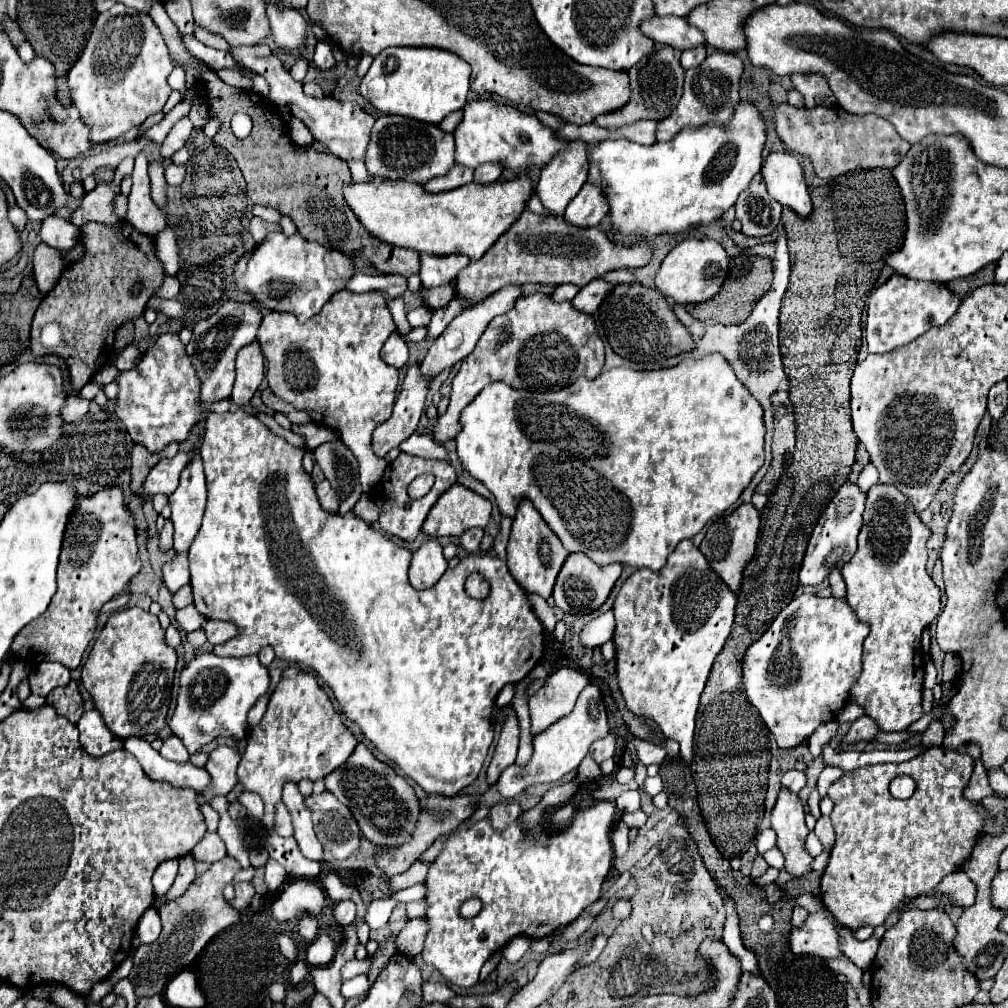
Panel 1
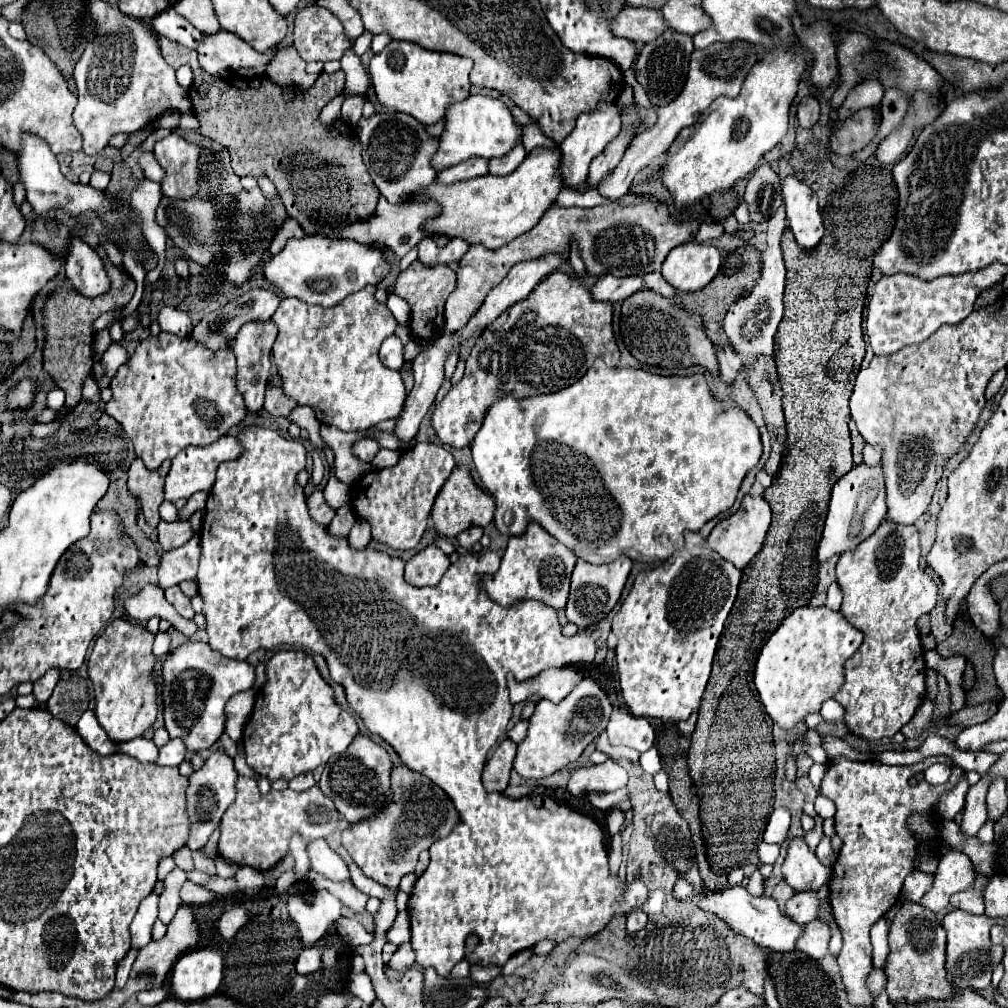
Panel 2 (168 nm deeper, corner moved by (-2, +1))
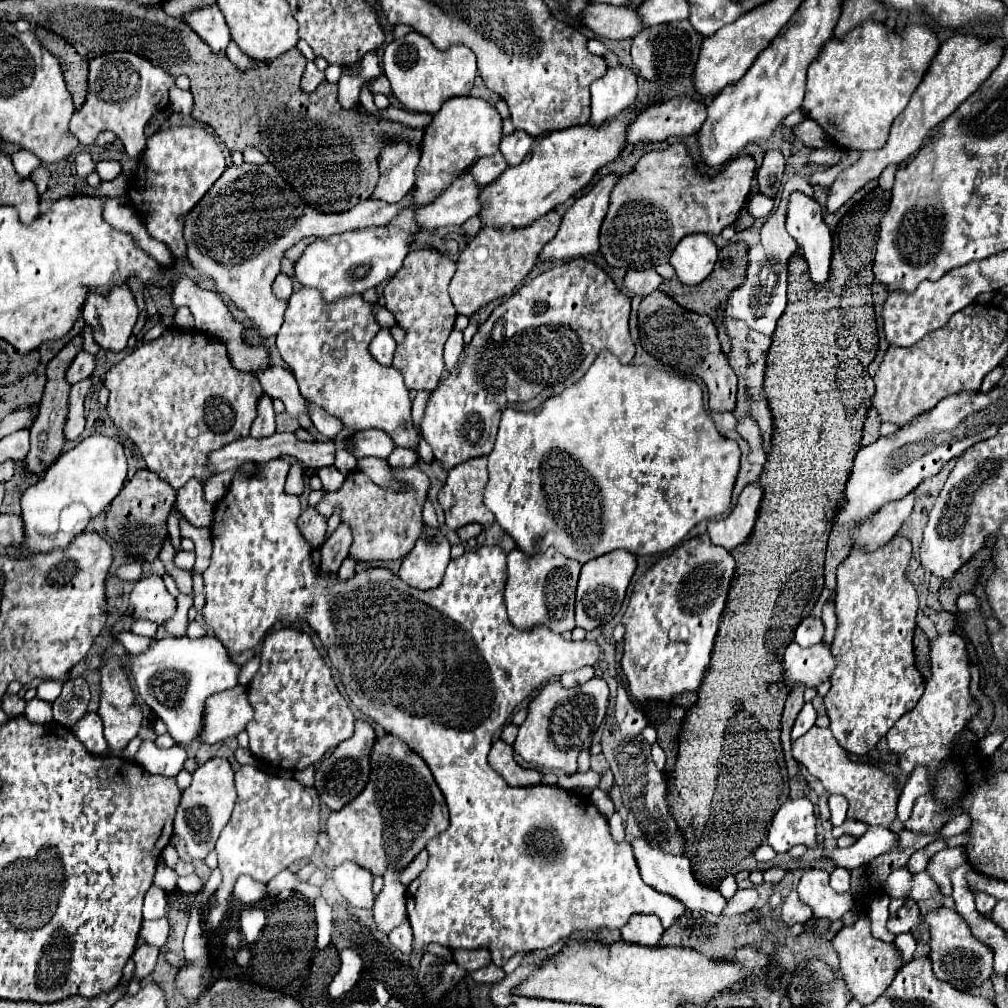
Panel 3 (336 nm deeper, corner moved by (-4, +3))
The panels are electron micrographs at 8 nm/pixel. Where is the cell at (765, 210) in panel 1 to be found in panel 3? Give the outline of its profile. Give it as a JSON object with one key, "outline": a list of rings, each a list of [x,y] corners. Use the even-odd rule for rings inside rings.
{"outline":[[[767,151],[763,165],[757,171],[757,185],[759,185],[759,193],[775,199],[779,189],[781,189],[781,181],[783,181],[783,171],[785,171],[785,157],[781,151]]]}

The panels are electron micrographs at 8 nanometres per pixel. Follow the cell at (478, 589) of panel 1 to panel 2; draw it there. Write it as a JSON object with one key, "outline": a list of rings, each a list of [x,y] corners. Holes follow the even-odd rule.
{"outline":[[[531,523],[521,537],[509,539],[499,571],[492,577],[485,577],[481,586],[495,603],[503,607],[511,607],[517,601],[525,599],[537,599],[543,601],[545,605],[551,605],[553,609],[565,609],[575,563],[577,557],[565,545],[555,541],[537,523]]]}

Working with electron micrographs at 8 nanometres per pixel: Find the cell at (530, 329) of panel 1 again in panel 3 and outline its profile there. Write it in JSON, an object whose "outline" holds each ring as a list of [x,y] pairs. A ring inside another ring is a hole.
{"outline":[[[573,259],[555,263],[551,269],[527,281],[515,295],[503,301],[489,319],[477,329],[473,341],[463,349],[457,365],[457,377],[447,377],[431,393],[421,431],[431,445],[435,459],[449,471],[463,459],[487,455],[493,449],[501,411],[507,407],[531,411],[543,399],[561,393],[577,383],[601,351],[611,351],[621,363],[631,363],[635,355],[633,341],[629,339],[629,311],[631,299],[623,295],[605,271],[589,259]]]}

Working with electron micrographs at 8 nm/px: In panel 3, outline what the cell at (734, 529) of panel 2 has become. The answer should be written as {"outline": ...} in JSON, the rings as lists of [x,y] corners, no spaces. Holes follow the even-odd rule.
{"outline":[[[757,483],[747,485],[741,491],[739,501],[733,507],[733,511],[725,519],[709,523],[707,533],[711,541],[715,545],[725,547],[727,551],[733,551],[735,547],[743,545],[755,529],[761,501],[763,501],[763,489]]]}

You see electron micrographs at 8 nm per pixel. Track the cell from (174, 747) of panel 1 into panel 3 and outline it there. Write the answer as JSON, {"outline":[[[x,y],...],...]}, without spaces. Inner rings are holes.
{"outline":[[[145,741],[141,745],[141,751],[135,755],[135,763],[141,763],[149,773],[161,773],[175,777],[187,759],[187,753],[181,745],[173,745],[169,749],[159,749],[155,747],[153,741]]]}

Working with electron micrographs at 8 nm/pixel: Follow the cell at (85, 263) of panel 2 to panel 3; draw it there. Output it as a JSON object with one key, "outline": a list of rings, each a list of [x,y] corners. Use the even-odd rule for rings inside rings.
{"outline":[[[129,285],[113,287],[107,295],[89,291],[83,303],[83,319],[95,329],[95,341],[111,351],[127,347],[137,315],[139,309]]]}

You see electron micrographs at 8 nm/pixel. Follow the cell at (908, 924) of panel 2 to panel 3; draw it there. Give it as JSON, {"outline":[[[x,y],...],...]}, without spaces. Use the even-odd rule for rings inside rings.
{"outline":[[[905,901],[905,905],[889,917],[887,921],[887,929],[893,933],[893,935],[899,935],[899,933],[913,933],[915,929],[919,929],[923,923],[923,915],[919,911],[919,905],[915,901]]]}

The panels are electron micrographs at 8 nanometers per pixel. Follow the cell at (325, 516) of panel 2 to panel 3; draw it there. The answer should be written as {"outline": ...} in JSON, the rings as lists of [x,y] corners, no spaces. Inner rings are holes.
{"outline":[[[307,507],[301,513],[299,527],[303,535],[307,535],[307,539],[313,543],[313,547],[319,547],[327,539],[327,517],[315,511],[315,507]]]}

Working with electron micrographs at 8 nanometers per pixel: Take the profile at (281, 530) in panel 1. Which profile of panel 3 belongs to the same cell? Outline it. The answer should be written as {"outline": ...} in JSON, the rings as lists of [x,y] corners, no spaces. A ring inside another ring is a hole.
{"outline":[[[277,457],[277,459],[271,459],[267,463],[251,463],[251,465],[255,467],[255,471],[247,475],[243,469],[239,469],[235,473],[231,485],[227,487],[227,493],[223,495],[223,499],[215,503],[215,513],[213,513],[213,523],[211,523],[213,555],[211,555],[209,569],[203,573],[205,599],[207,599],[205,609],[203,609],[203,617],[205,617],[207,625],[213,629],[215,637],[231,653],[243,653],[247,649],[255,649],[267,637],[267,631],[271,631],[271,627],[277,621],[287,621],[287,619],[289,619],[289,623],[293,623],[297,619],[307,621],[309,627],[321,639],[323,647],[327,649],[329,659],[331,659],[333,667],[339,671],[341,683],[345,685],[345,691],[347,691],[349,699],[353,701],[353,705],[357,709],[361,709],[369,719],[379,723],[389,735],[407,743],[413,749],[413,753],[421,755],[425,759],[425,763],[429,765],[439,789],[445,795],[445,801],[447,801],[447,807],[449,807],[449,813],[451,813],[451,825],[449,825],[447,831],[439,833],[435,839],[431,839],[427,843],[425,849],[429,853],[429,863],[427,863],[425,871],[407,887],[407,895],[411,897],[411,901],[407,901],[407,917],[409,917],[409,923],[413,927],[413,957],[421,959],[425,955],[425,947],[431,945],[431,943],[437,943],[437,945],[447,947],[451,951],[487,947],[491,951],[493,963],[497,967],[503,967],[509,961],[509,957],[513,957],[519,951],[549,949],[557,941],[569,941],[577,933],[587,935],[587,933],[597,933],[601,929],[621,929],[633,913],[657,915],[665,929],[673,923],[673,919],[677,919],[679,915],[685,915],[687,909],[681,903],[677,903],[677,899],[673,899],[665,893],[653,891],[653,887],[649,887],[641,879],[641,873],[639,873],[637,861],[633,857],[631,845],[627,841],[615,843],[611,839],[607,819],[597,811],[597,807],[591,801],[587,801],[583,797],[577,797],[577,795],[573,795],[573,793],[569,793],[561,787],[549,787],[549,785],[509,787],[487,763],[487,753],[491,749],[491,735],[495,731],[501,731],[501,727],[505,725],[509,715],[513,715],[515,707],[523,699],[527,699],[533,691],[537,691],[541,685],[545,685],[549,679],[553,679],[561,673],[567,673],[567,671],[575,671],[583,665],[593,665],[599,659],[599,653],[601,653],[597,641],[587,641],[587,639],[569,641],[561,633],[553,633],[545,625],[537,625],[537,627],[531,627],[531,629],[517,629],[509,621],[509,617],[505,613],[505,603],[503,603],[503,589],[505,589],[505,579],[507,579],[505,553],[501,551],[501,547],[495,547],[495,545],[493,547],[483,545],[477,551],[467,551],[461,557],[451,559],[451,563],[447,565],[443,583],[435,589],[429,589],[429,591],[409,587],[395,573],[391,573],[387,567],[367,567],[363,571],[357,571],[349,579],[341,579],[337,573],[321,571],[321,567],[313,561],[313,545],[305,539],[305,535],[297,527],[297,519],[301,515],[299,497],[285,493],[285,479],[287,479],[287,473],[289,473],[289,467],[291,467],[289,461],[283,459],[283,457]]]}

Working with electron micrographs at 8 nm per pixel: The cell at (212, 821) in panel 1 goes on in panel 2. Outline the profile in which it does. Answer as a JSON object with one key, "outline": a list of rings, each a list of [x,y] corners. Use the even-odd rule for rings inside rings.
{"outline":[[[220,825],[217,826],[217,829],[215,829],[215,831],[213,832],[203,850],[204,855],[213,861],[215,861],[218,857],[218,855],[216,854],[216,849],[220,837],[219,828]]]}

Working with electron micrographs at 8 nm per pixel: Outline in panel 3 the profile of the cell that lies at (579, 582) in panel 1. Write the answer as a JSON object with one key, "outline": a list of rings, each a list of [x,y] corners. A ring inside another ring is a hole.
{"outline":[[[613,551],[609,555],[597,557],[593,561],[587,561],[581,567],[581,577],[577,585],[577,599],[575,599],[575,625],[583,627],[585,631],[593,631],[595,627],[601,627],[609,623],[615,613],[619,611],[627,585],[635,573],[635,557],[629,551]]]}

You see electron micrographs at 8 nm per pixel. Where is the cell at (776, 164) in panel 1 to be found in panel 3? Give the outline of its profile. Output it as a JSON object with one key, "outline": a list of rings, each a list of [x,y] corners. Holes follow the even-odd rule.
{"outline":[[[801,191],[791,193],[789,203],[787,203],[787,221],[785,221],[785,225],[787,225],[789,235],[797,241],[803,257],[809,263],[811,281],[815,281],[815,283],[827,281],[827,277],[829,277],[829,263],[831,263],[831,231],[829,231],[827,223],[823,221],[821,205],[813,197],[809,197],[809,195],[801,193]]]}

